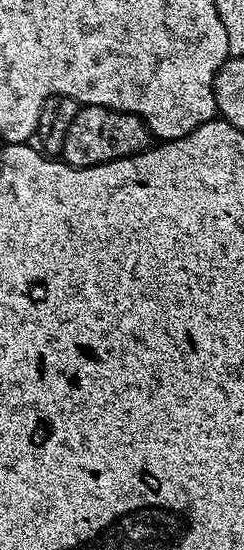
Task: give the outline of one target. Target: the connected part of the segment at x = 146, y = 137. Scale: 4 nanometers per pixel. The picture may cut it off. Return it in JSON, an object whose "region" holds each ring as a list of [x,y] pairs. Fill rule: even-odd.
{"region":[[[88,104],[78,109],[76,119],[68,130],[68,138],[64,140],[61,159],[74,168],[100,166],[104,162],[112,162],[144,152],[151,147],[151,144],[152,133],[141,116],[131,112],[121,112],[115,108]]]}

